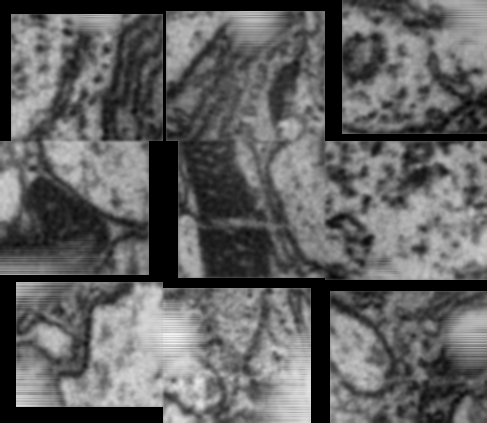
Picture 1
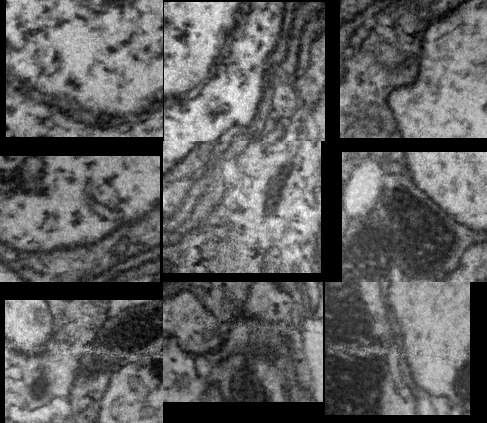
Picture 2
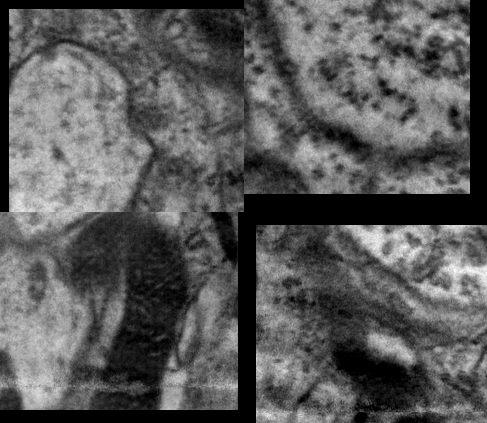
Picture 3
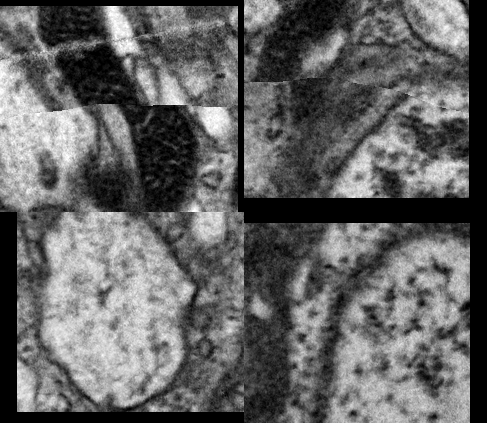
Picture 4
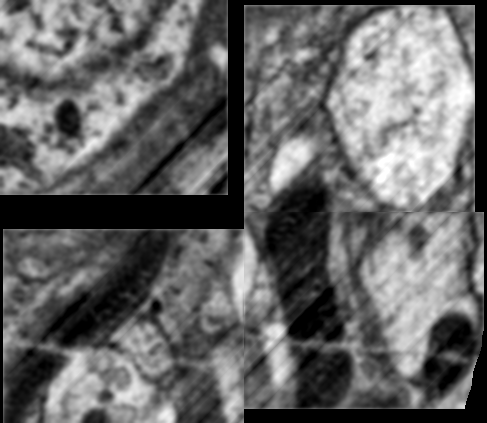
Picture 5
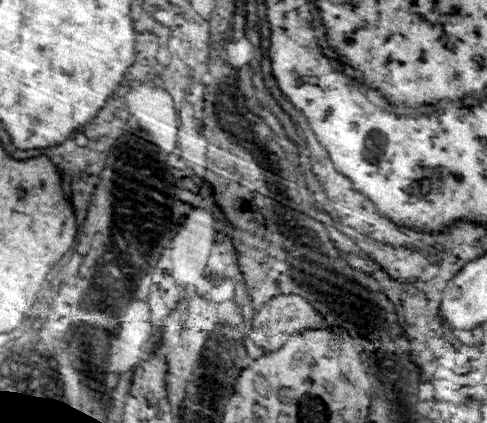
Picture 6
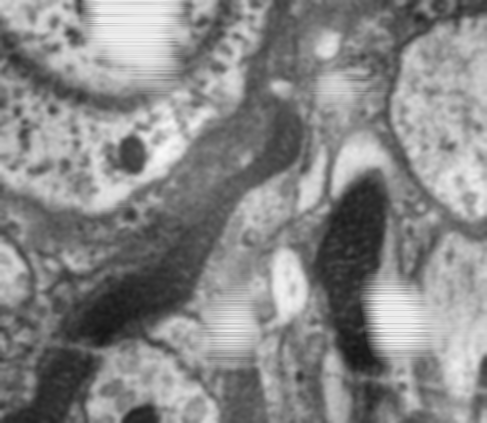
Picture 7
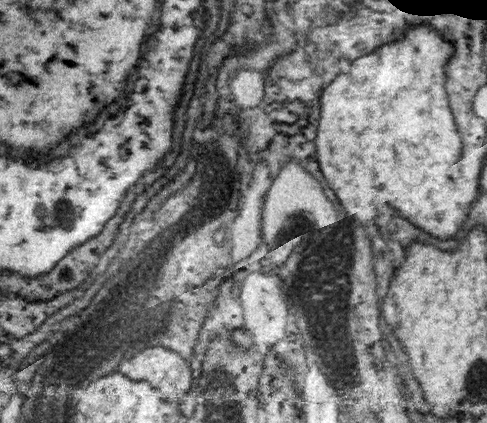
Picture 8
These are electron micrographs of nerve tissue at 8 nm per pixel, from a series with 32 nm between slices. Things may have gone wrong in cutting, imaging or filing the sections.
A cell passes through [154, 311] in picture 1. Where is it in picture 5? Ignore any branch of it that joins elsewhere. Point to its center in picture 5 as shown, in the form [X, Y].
[404, 102]

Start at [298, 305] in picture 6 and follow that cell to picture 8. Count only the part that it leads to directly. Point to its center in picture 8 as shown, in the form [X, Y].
[170, 375]

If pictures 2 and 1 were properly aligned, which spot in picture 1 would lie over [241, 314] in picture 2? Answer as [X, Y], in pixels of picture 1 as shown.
[241, 365]

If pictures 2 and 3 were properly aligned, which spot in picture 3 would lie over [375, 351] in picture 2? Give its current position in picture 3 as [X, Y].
[102, 386]

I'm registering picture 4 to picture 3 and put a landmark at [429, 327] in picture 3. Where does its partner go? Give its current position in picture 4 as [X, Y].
[363, 63]

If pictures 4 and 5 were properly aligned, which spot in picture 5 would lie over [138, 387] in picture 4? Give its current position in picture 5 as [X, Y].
[403, 21]

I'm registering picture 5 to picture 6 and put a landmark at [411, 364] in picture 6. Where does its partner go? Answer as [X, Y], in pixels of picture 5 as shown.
[9, 359]

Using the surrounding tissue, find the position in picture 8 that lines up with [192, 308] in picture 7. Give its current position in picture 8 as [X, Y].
[170, 345]

